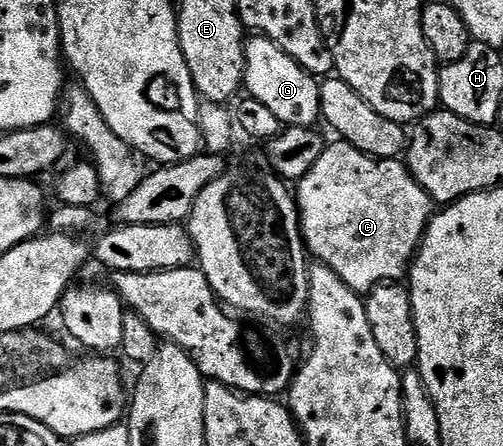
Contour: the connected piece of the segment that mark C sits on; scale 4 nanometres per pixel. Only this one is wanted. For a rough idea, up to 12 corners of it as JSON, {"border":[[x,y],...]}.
{"border":[[345,141],[298,179],[312,259],[360,296],[408,277],[433,199]]}

